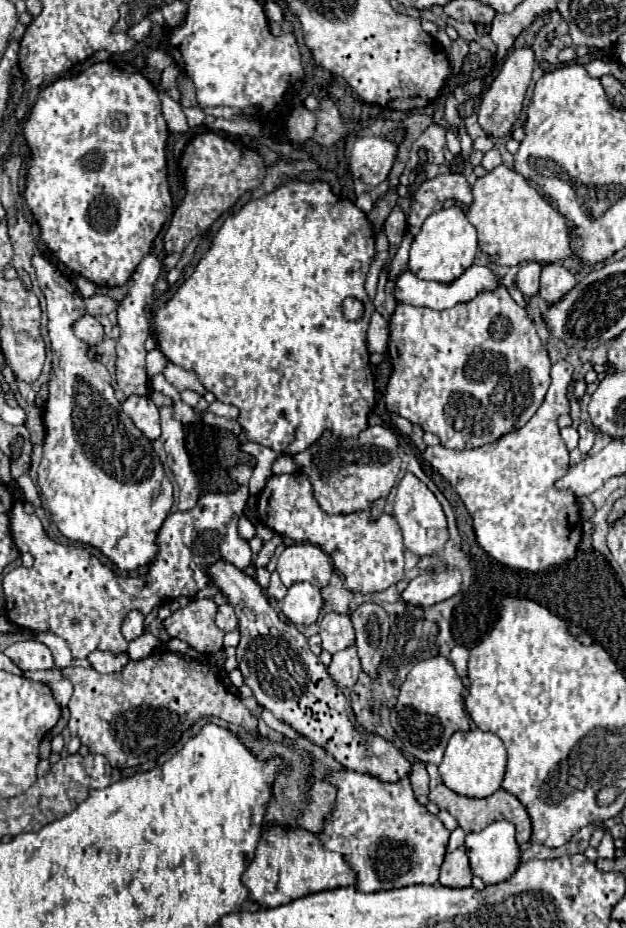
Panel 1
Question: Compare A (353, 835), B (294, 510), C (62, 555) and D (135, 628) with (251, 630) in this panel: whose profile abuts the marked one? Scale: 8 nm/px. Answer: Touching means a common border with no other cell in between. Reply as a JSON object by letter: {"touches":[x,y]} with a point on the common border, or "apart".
{"A":{"touches":[375,777]},"B":"apart","C":{"touches":[225,562]},"D":"apart"}

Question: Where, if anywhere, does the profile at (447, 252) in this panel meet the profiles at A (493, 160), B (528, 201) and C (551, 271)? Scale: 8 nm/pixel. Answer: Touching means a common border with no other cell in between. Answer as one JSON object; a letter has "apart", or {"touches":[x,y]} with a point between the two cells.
{"A":"apart","B":{"touches":[474,227]},"C":"apart"}

